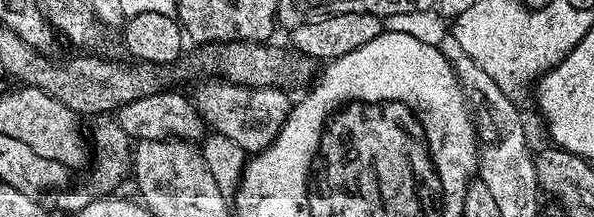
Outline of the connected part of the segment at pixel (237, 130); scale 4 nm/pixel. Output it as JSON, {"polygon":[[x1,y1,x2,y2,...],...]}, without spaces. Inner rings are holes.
{"polygon":[[203,80,193,93,193,101,200,114,209,123,210,129,216,134,233,140,245,152,258,152,271,145,287,123,287,117,293,105,292,99,287,99,288,91,274,86,238,86,236,82,226,80]]}

